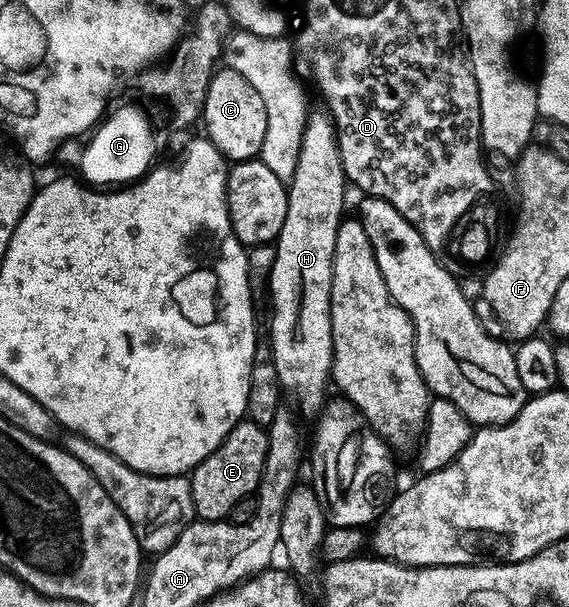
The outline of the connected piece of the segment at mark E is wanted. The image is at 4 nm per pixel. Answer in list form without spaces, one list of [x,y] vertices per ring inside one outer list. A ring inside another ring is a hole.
[[[251,419],[239,421],[223,443],[210,455],[206,455],[206,459],[202,459],[202,463],[198,463],[190,474],[190,491],[196,517],[205,523],[223,521],[234,503],[253,496],[262,479],[267,450],[267,428]]]

